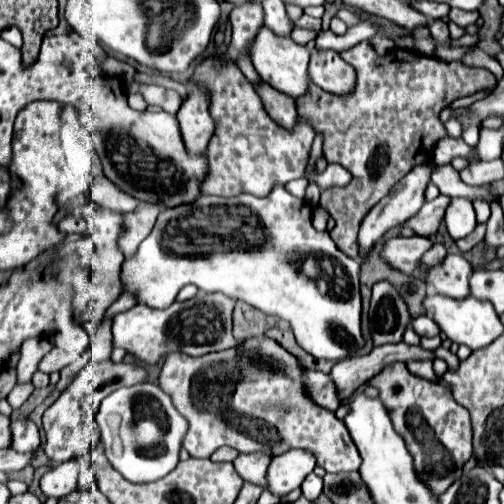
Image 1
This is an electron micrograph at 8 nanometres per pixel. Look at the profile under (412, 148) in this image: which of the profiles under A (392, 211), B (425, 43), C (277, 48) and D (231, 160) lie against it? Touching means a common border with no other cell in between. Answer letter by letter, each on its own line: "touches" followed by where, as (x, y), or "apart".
A: touches (380, 200)
B: touches (422, 54)
C: touches (304, 94)
D: touches (309, 122)

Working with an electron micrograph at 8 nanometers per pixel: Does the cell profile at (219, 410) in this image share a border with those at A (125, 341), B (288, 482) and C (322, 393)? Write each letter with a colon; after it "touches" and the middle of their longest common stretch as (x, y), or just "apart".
A: touches (193, 355)
B: touches (300, 449)
C: touches (312, 398)

